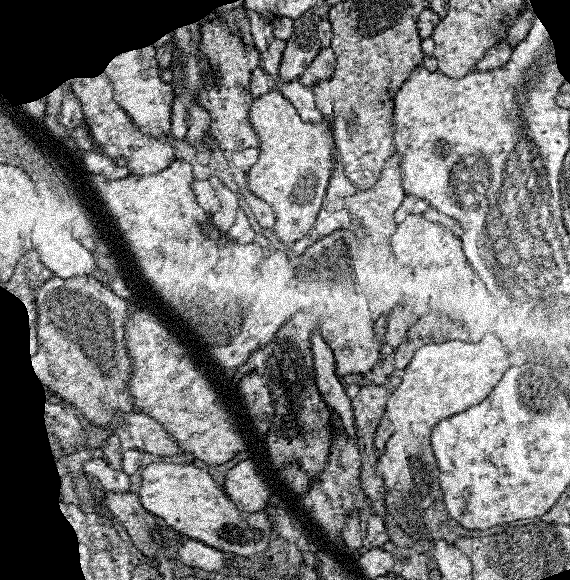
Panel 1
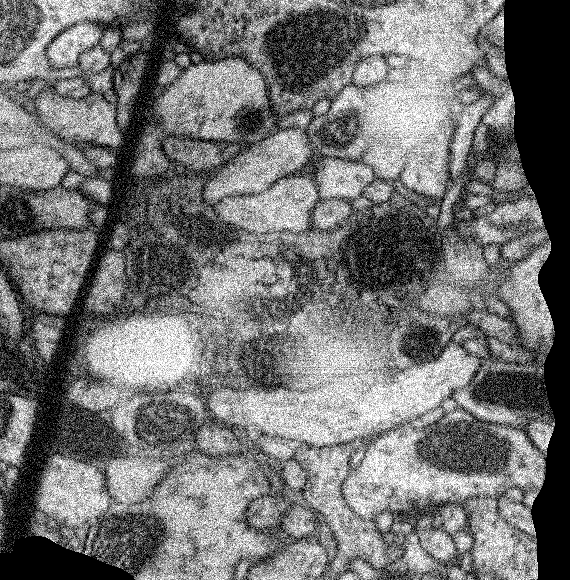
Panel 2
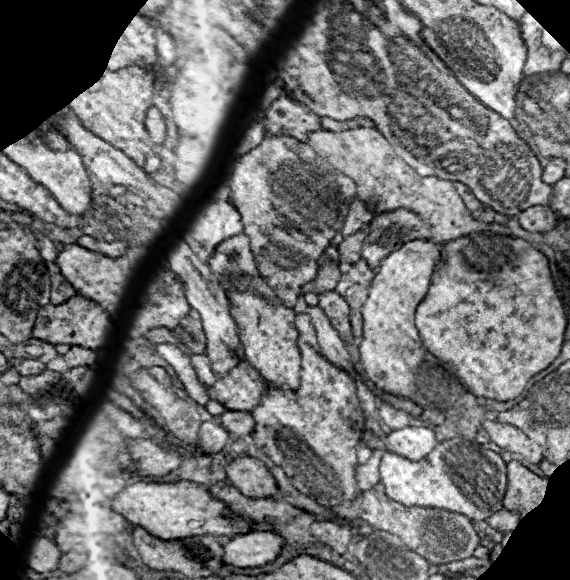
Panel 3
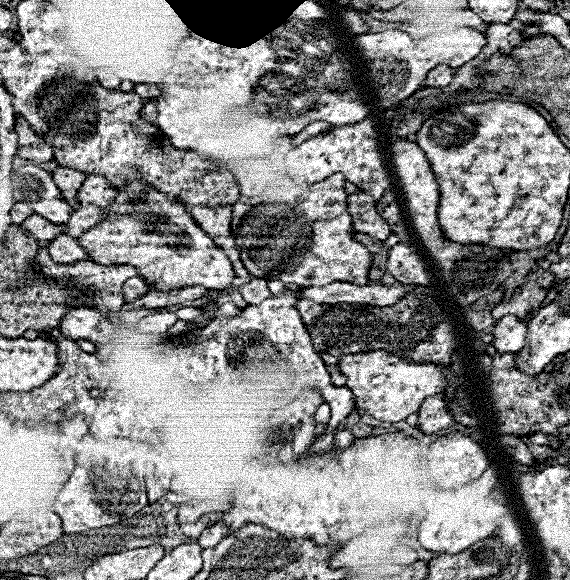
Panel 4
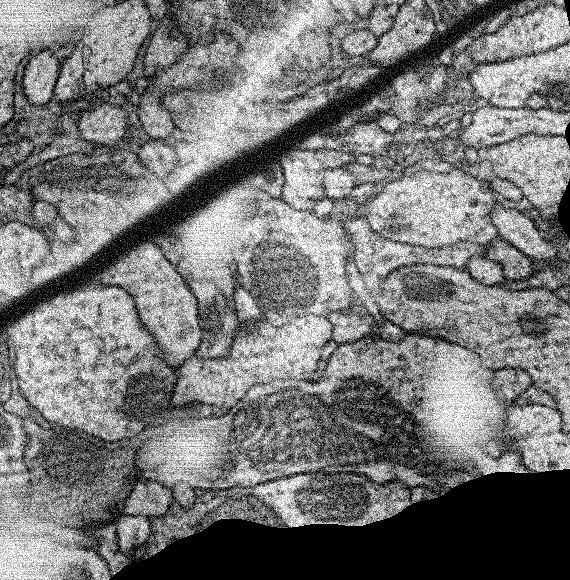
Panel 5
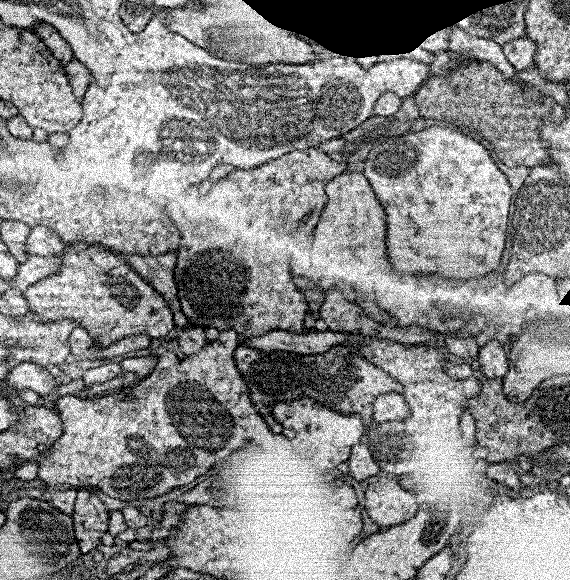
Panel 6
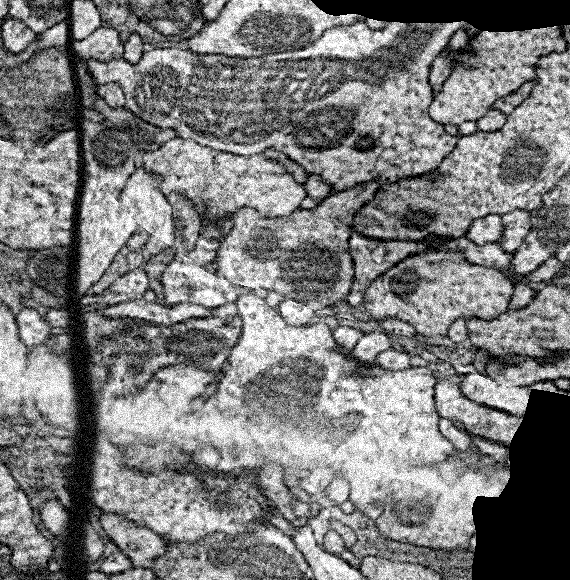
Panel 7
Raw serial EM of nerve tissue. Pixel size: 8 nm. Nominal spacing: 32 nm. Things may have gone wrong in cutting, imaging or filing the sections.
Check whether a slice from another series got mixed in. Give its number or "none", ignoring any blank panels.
2

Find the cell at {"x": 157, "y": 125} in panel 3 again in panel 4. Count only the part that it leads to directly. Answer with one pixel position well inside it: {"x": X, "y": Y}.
{"x": 66, "y": 251}

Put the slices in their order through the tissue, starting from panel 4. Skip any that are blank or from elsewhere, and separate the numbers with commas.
4, 6, 1, 7, 5, 3

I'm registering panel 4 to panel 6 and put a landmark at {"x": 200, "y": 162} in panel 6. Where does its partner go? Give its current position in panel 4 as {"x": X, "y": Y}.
{"x": 293, "y": 117}

